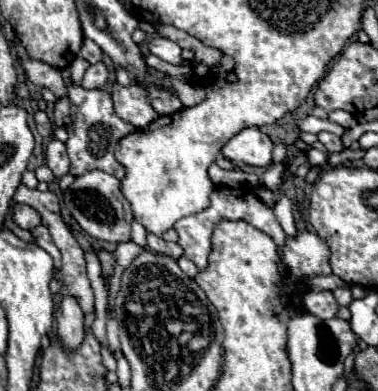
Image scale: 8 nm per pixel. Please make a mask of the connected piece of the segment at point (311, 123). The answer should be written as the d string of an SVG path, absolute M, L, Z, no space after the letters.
M307 117L307 119L303 119L303 121L299 121L297 123L297 127L301 129L301 131L311 131L311 133L319 133L319 131L331 131L331 133L335 133L335 135L343 135L345 133L345 129L343 127L339 127L339 125L335 125L335 123L331 123L331 121L323 121L323 119L317 119L317 117Z

